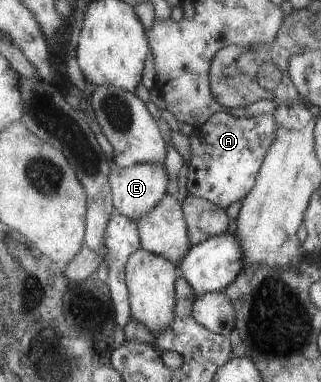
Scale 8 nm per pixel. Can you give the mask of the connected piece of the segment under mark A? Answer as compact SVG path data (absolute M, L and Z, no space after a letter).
M216 113L215 117L208 119L202 127L193 128L190 135L192 143L192 159L189 161L186 188L190 194L213 201L218 207L230 207L236 201L243 201L251 193L256 185L263 169L263 163L268 151L272 149L272 143L276 139L275 113L263 113L258 117L239 118L229 113Z

